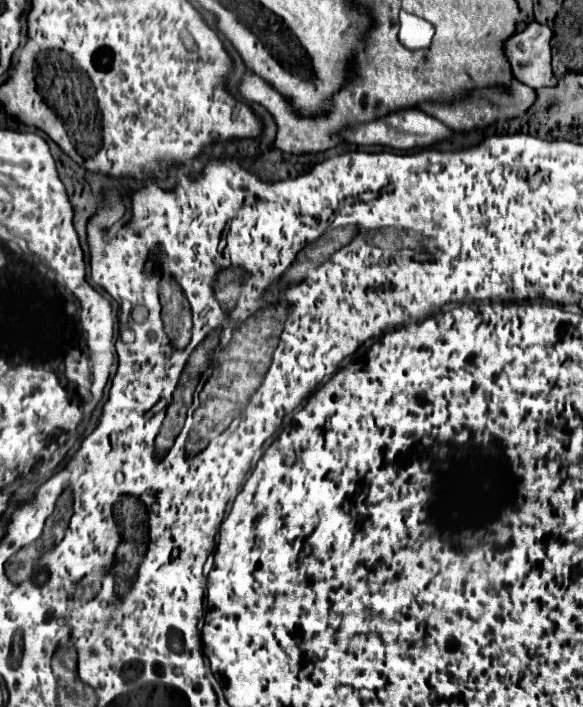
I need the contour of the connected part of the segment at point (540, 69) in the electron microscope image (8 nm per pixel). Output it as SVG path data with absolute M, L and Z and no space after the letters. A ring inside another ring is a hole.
M530 22L524 32L514 34L504 44L504 54L514 76L530 88L556 86L550 68L550 36L552 30L548 26Z

